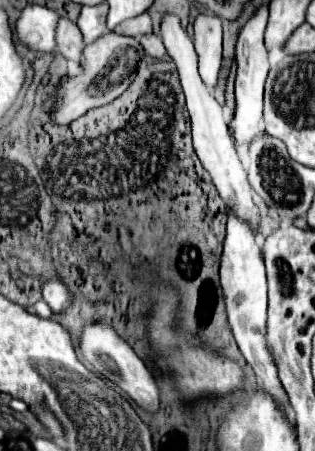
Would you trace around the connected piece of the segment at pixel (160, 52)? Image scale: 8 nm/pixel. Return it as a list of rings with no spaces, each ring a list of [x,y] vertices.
[[[146,34],[146,36],[140,36],[140,44],[144,46],[144,50],[154,56],[154,58],[164,58],[166,56],[166,48],[162,44],[162,40],[156,36],[156,34]]]

